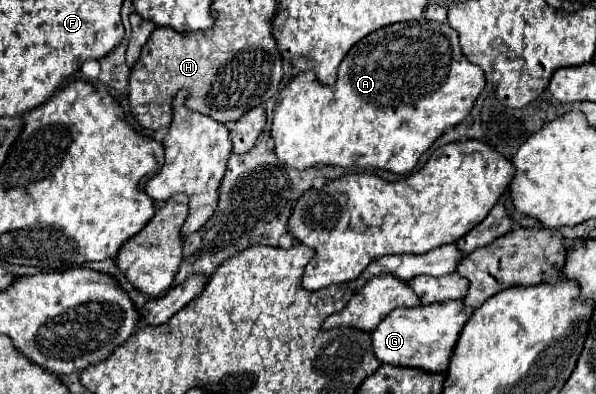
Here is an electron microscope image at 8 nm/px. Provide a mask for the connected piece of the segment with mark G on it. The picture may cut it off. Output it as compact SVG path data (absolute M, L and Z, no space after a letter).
M463 300L435 302L417 308L395 308L375 330L373 330L373 352L383 364L423 368L427 372L445 372L459 332L473 314Z

